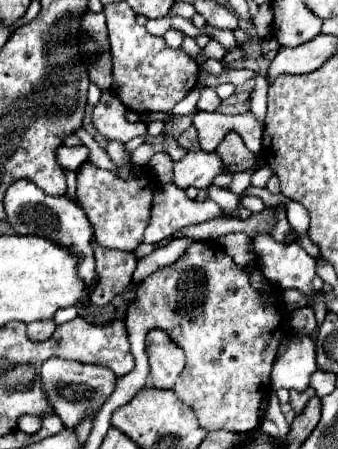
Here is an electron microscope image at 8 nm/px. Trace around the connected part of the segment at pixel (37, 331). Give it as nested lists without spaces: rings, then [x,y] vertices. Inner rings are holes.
[[[44,320],[44,324],[40,324],[40,322],[30,324],[28,326],[28,336],[32,340],[46,340],[54,330],[56,330],[56,322],[54,320]]]

